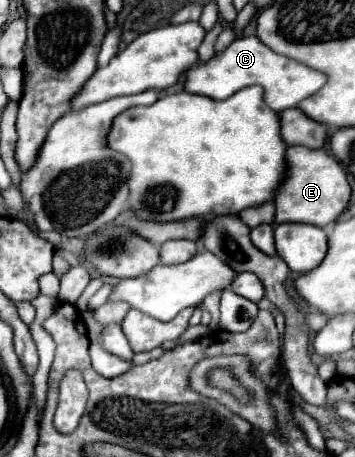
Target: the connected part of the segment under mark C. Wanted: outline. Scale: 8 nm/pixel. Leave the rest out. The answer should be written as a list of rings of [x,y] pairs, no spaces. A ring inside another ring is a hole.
[[[238,37],[220,55],[210,59],[206,65],[194,65],[186,73],[186,91],[188,93],[204,95],[204,97],[210,97],[216,101],[228,99],[230,95],[234,95],[236,91],[240,91],[244,87],[260,85],[260,87],[264,87],[266,105],[278,113],[284,109],[298,107],[300,101],[314,95],[316,91],[320,91],[320,87],[324,83],[326,83],[324,73],[320,73],[312,67],[308,69],[304,63],[298,63],[294,59],[274,53],[258,37]]]

